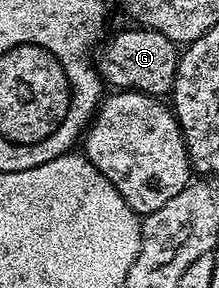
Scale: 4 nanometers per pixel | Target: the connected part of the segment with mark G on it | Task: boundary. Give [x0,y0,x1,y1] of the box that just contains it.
[95,27,178,98]

